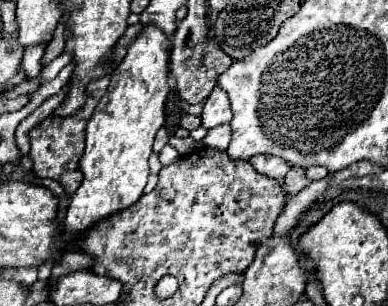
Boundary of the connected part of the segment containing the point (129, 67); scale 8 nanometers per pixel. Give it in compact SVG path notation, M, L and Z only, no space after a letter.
M148 25L138 35L138 39L132 41L122 63L112 71L108 91L96 105L86 127L86 149L78 161L84 179L68 205L62 233L64 247L60 251L60 261L52 267L52 275L48 279L50 289L54 289L60 275L92 267L92 257L80 249L78 237L92 229L96 221L134 205L142 197L144 185L148 181L150 149L156 131L164 123L164 103L170 91L166 83L168 53L168 37L154 25Z

